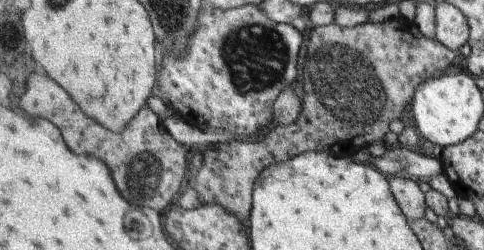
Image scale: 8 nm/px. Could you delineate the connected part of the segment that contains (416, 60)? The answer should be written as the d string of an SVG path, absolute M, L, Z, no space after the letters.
M400 16L381 24L369 22L357 27L341 27L336 23L333 26L319 26L311 34L311 44L304 61L304 99L298 122L293 125L279 124L269 132L258 135L257 141L254 142L231 140L227 143L209 145L202 150L204 158L201 167L191 176L186 187L197 191L201 205L220 205L241 223L247 224L247 234L249 234L252 195L260 175L270 165L310 151L337 152L351 157L360 148L365 150L370 144L382 144L385 134L389 132L388 123L399 119L401 113L409 106L411 98L415 96L417 84L432 77L439 77L444 72L455 70L458 57L457 52L446 48L437 38L424 36L415 20L406 20Z

